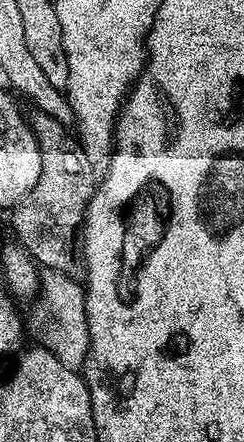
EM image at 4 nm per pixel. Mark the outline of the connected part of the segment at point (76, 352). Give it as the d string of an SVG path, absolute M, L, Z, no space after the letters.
M45 271L41 275L40 285L33 301L32 314L28 326L36 339L34 339L44 350L51 352L53 356L67 369L79 373L84 366L85 356L89 350L89 326L86 324L84 286L72 280L69 273L65 271Z

